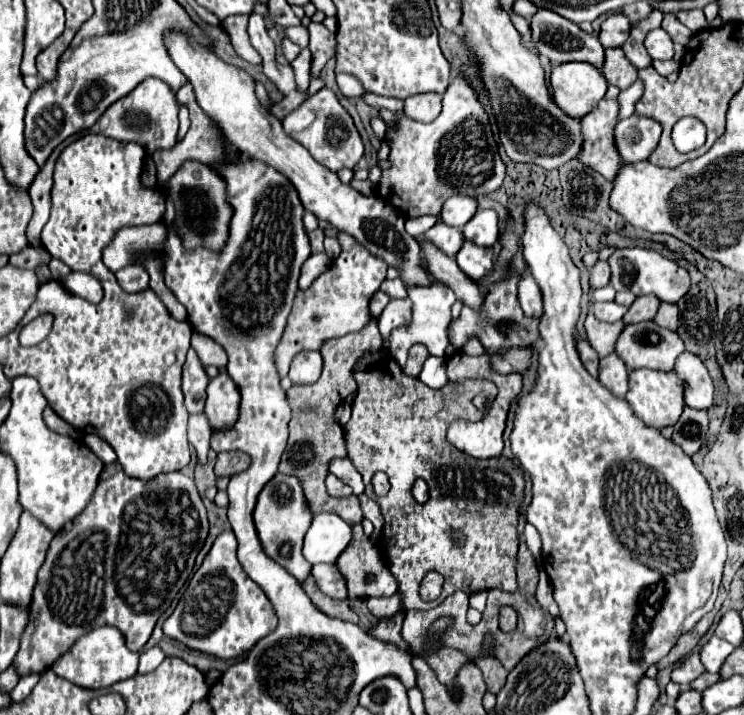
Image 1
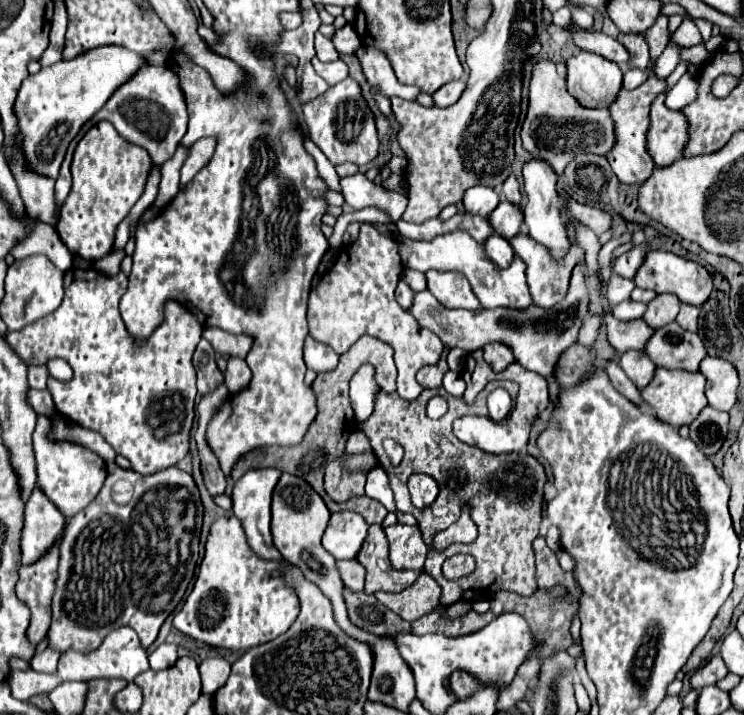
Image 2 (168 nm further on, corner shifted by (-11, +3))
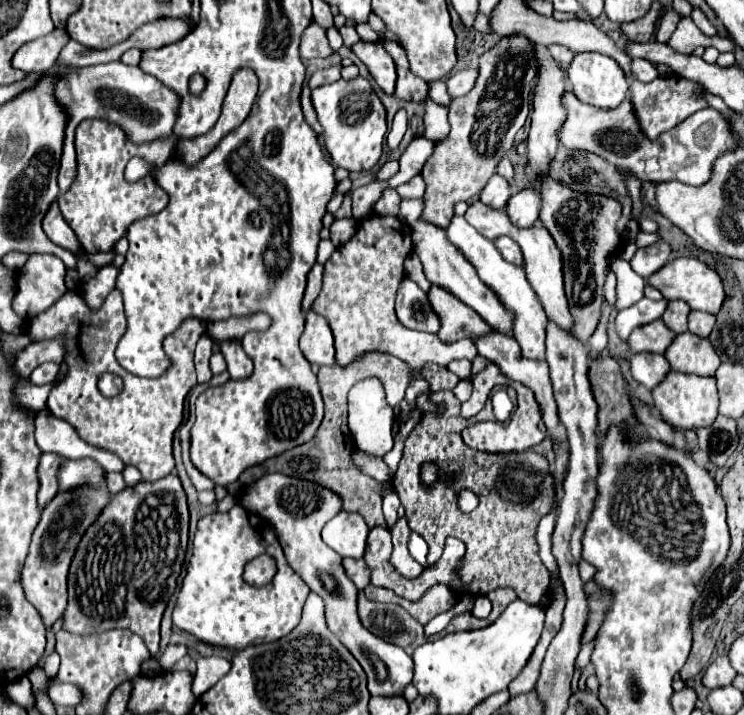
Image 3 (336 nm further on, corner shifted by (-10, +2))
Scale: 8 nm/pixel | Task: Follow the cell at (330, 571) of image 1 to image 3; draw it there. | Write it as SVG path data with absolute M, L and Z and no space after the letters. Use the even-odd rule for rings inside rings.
M345 558L343 560L343 568L347 572L347 576L353 580L353 584L363 590L365 586L369 586L369 566L365 564L365 560L355 560L355 558Z

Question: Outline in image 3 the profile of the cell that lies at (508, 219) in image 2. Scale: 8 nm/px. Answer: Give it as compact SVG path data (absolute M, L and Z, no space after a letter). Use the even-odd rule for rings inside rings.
M525 188L509 198L505 210L513 224L529 228L539 218L541 204L543 204L541 192L537 188Z

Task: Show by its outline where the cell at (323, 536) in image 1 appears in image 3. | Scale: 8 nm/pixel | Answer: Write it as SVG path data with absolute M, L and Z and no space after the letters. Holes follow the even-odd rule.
M339 512L323 528L323 542L343 558L363 558L369 526L361 514Z

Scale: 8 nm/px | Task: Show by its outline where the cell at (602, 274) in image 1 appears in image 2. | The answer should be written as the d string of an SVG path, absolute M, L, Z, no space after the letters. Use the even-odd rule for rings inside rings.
M638 245L638 247L630 249L628 253L624 253L622 257L618 257L614 261L614 267L612 267L614 273L620 275L620 277L624 277L624 279L632 279L634 273L636 273L636 269L642 265L646 251L648 251L646 245Z

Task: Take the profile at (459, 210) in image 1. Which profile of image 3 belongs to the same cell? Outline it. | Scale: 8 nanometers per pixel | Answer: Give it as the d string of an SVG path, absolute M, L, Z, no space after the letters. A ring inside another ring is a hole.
M495 174L487 182L487 186L481 190L479 200L485 202L487 206L493 206L493 208L505 208L507 206L507 200L511 198L511 194L513 194L511 184L503 176Z

